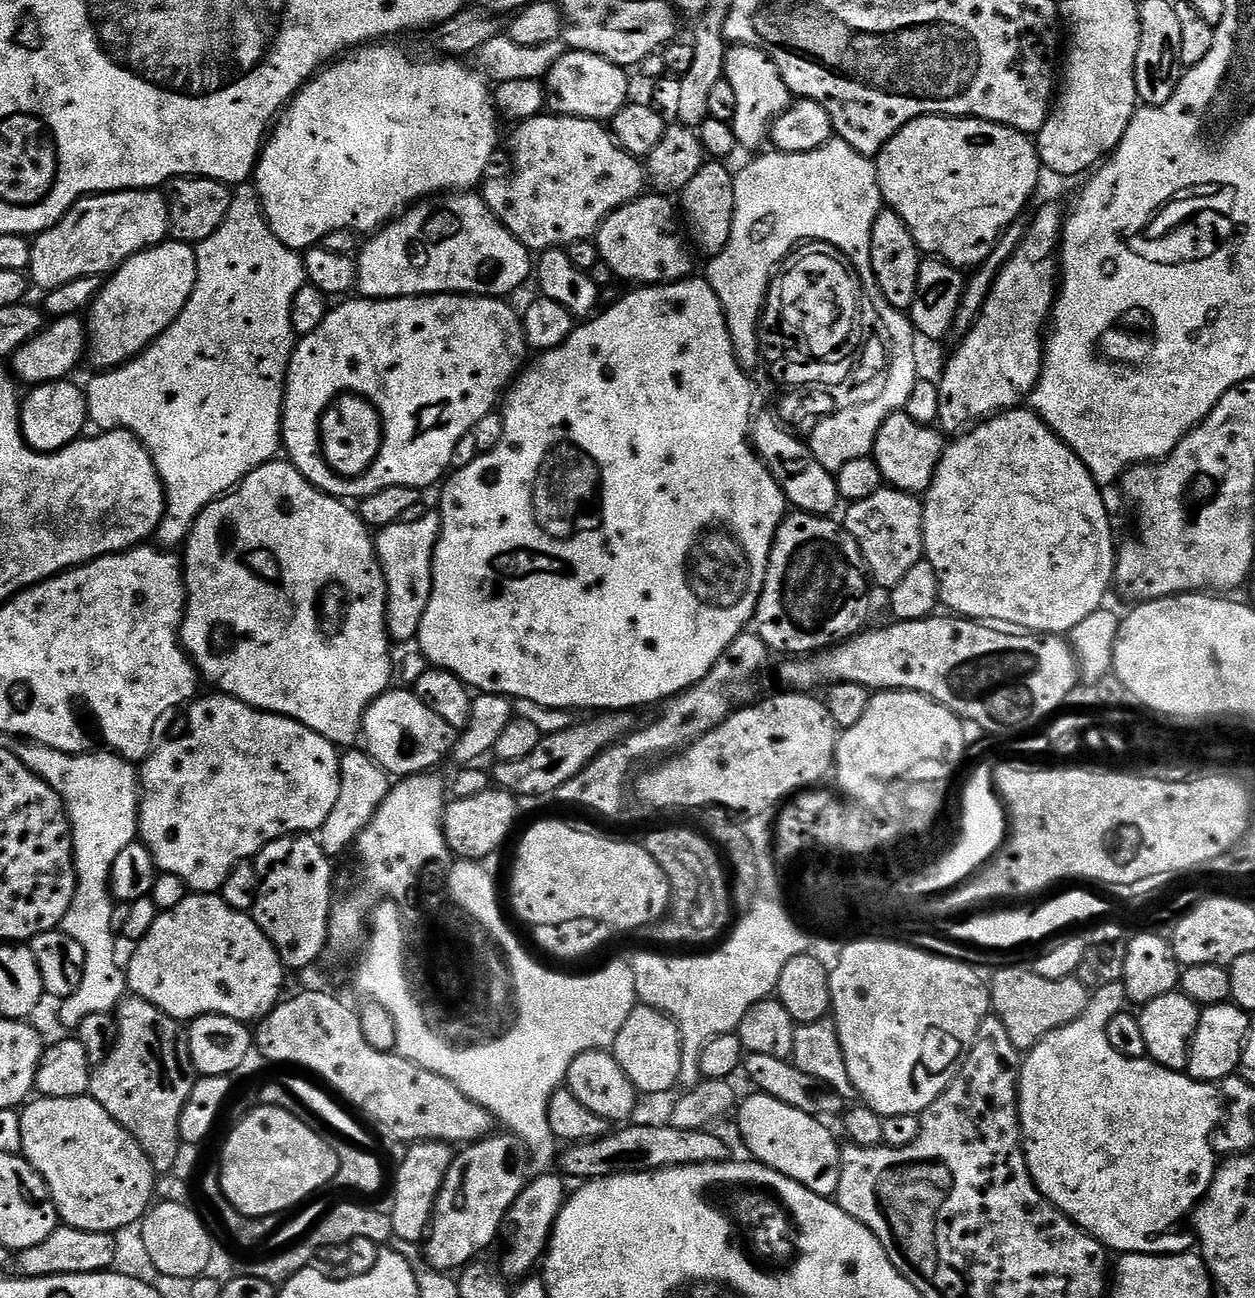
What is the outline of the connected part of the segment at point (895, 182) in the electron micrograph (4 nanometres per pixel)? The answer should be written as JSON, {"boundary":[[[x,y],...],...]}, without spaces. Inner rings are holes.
{"boundary":[[[923,116],[917,120],[912,120],[874,158],[876,166],[876,177],[880,187],[881,201],[892,211],[906,222],[914,242],[919,246],[921,253],[927,254],[932,258],[945,260],[947,264],[961,270],[975,270],[984,263],[984,259],[996,248],[996,243],[1000,240],[1000,235],[1014,223],[1021,219],[1024,207],[1028,204],[1028,199],[1036,192],[1036,187],[1040,184],[1040,172],[1042,165],[1040,162],[1040,153],[1036,150],[1036,145],[1025,133],[1017,132],[1014,128],[1007,128],[1001,124],[991,124],[988,120],[977,120],[975,118],[953,118],[951,116]]]}

